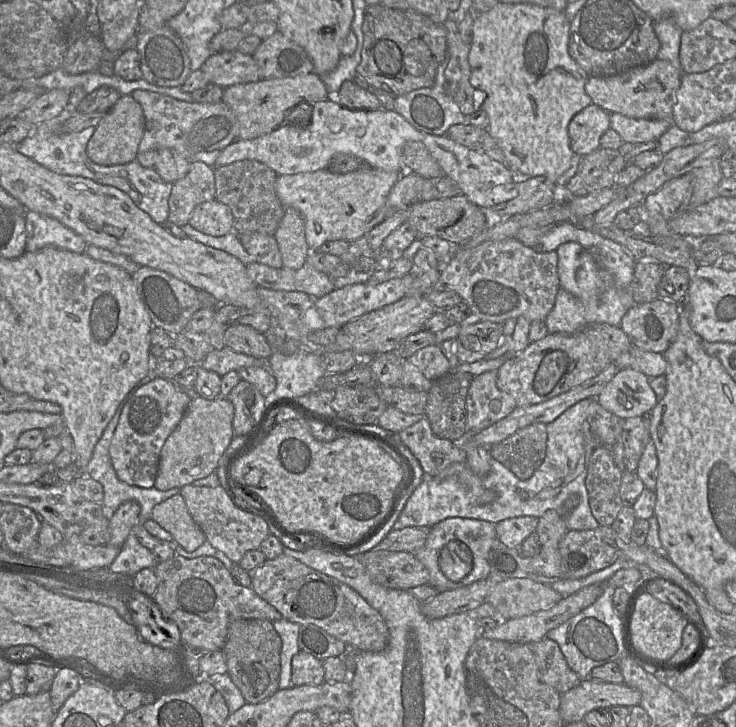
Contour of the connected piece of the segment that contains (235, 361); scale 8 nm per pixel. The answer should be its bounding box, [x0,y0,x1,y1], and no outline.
[201,346,268,376]

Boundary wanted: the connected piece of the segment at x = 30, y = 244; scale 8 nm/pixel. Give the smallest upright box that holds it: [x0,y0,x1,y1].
[26,211,85,253]

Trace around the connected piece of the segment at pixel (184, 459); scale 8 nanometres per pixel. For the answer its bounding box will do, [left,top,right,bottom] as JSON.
[155,397,234,488]

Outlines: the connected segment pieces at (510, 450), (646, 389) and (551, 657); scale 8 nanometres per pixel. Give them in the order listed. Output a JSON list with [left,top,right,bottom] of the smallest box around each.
[[489,423,546,480],[597,368,658,420],[530,637,581,694]]

